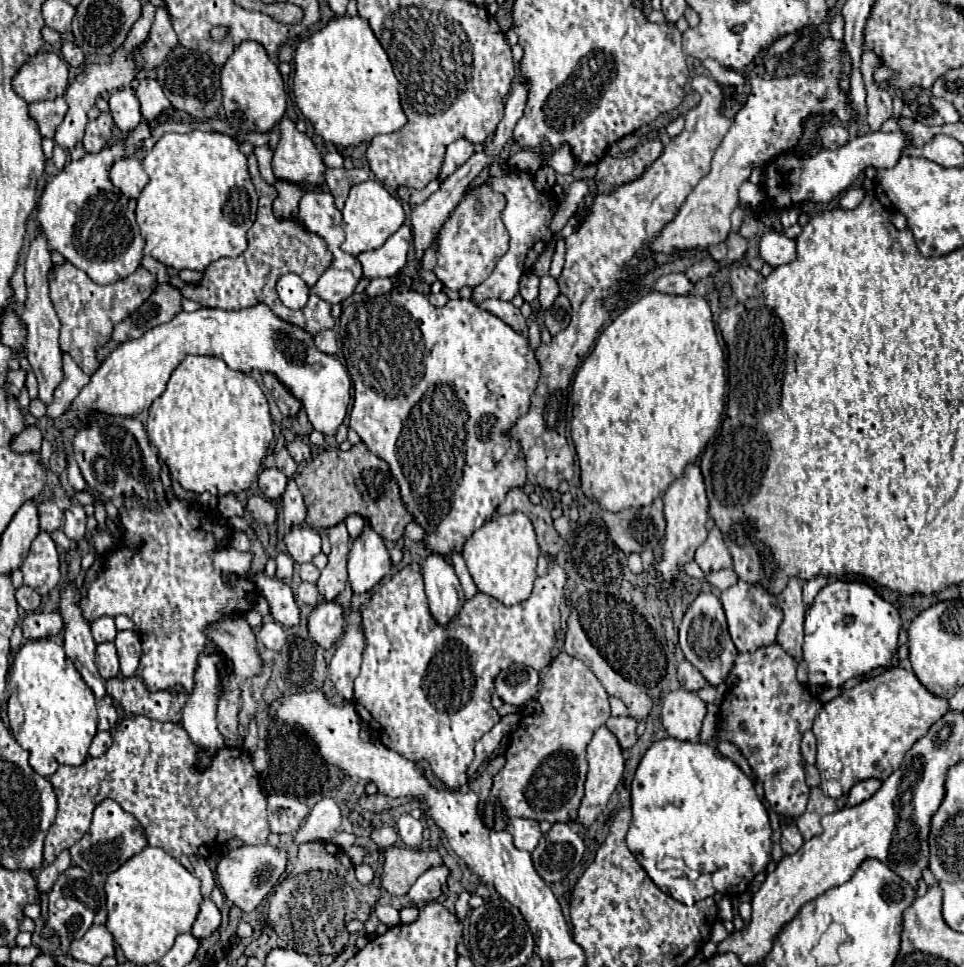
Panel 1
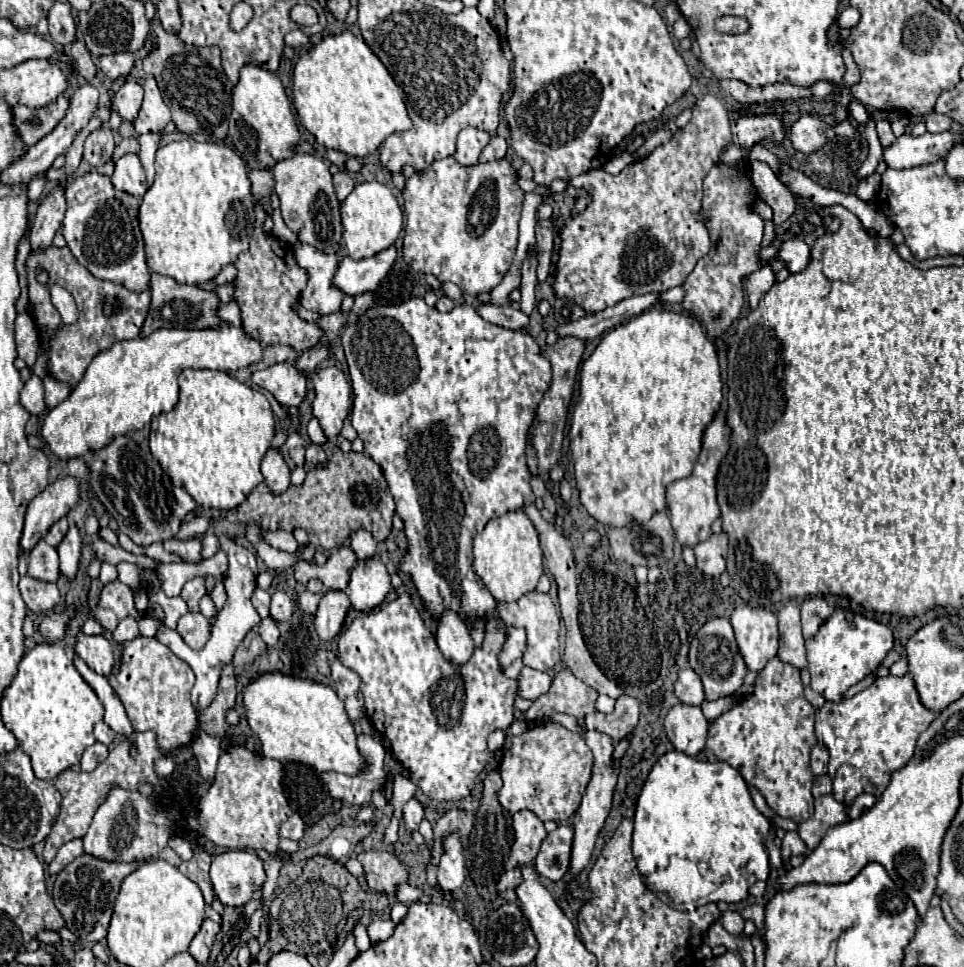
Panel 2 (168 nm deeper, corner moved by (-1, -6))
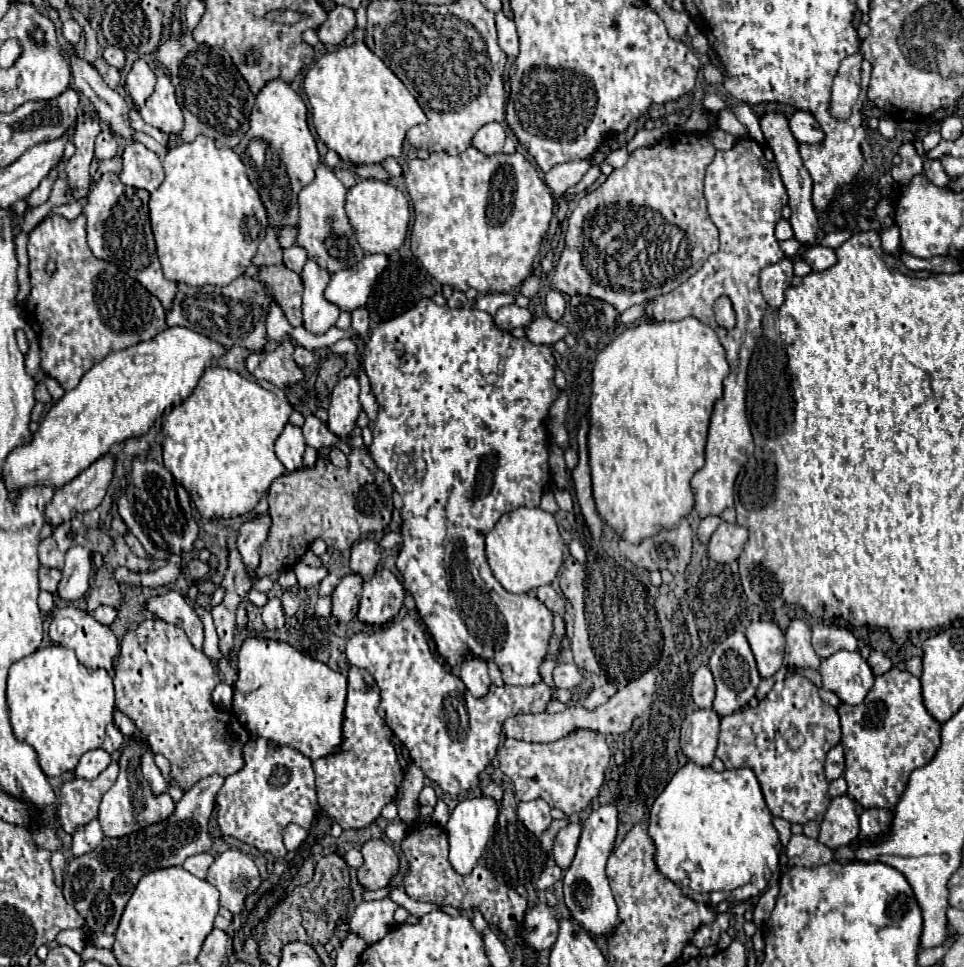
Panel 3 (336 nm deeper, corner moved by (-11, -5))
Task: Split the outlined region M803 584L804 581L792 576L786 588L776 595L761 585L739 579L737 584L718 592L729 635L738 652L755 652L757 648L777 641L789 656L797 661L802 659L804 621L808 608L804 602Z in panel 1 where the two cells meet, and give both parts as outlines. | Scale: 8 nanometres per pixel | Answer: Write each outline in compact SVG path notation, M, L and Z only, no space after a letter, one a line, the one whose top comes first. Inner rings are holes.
M792 576L786 588L777 595L779 608L784 617L779 626L776 641L789 656L797 661L802 659L804 621L808 608L804 602L803 584L804 581Z
M739 579L737 584L718 592L718 598L725 612L730 638L738 652L755 652L761 646L774 644L784 617L776 594L761 585Z

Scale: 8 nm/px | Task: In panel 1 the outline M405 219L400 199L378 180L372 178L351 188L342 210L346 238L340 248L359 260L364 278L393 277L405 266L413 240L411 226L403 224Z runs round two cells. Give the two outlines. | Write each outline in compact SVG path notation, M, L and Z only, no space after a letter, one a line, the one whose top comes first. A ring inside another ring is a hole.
M374 178L361 182L351 188L345 200L341 225L346 238L340 248L355 257L368 250L380 248L389 236L403 226L405 219L403 206L395 193L386 189L384 184Z
M403 224L383 246L356 256L361 263L364 278L393 277L399 273L405 266L412 240L411 226Z

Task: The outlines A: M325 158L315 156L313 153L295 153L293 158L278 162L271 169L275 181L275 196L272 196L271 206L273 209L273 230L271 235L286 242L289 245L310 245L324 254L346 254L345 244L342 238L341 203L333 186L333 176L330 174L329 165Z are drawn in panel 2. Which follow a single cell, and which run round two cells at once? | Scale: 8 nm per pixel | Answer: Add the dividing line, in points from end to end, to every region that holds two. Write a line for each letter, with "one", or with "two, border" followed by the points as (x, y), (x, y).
A: two, border (276, 194), (281, 218), (297, 238), (297, 243)

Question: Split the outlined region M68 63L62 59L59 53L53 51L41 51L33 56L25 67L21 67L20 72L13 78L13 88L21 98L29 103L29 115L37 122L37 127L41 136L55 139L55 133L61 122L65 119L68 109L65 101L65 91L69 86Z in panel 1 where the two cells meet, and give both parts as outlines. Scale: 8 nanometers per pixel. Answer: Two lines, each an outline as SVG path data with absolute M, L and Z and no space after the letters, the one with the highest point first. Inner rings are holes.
M41 51L13 78L13 88L27 103L64 96L69 86L68 63L59 53Z
M64 96L29 103L29 115L36 120L41 136L51 140L55 139L55 133L59 124L65 119L67 109L68 104Z

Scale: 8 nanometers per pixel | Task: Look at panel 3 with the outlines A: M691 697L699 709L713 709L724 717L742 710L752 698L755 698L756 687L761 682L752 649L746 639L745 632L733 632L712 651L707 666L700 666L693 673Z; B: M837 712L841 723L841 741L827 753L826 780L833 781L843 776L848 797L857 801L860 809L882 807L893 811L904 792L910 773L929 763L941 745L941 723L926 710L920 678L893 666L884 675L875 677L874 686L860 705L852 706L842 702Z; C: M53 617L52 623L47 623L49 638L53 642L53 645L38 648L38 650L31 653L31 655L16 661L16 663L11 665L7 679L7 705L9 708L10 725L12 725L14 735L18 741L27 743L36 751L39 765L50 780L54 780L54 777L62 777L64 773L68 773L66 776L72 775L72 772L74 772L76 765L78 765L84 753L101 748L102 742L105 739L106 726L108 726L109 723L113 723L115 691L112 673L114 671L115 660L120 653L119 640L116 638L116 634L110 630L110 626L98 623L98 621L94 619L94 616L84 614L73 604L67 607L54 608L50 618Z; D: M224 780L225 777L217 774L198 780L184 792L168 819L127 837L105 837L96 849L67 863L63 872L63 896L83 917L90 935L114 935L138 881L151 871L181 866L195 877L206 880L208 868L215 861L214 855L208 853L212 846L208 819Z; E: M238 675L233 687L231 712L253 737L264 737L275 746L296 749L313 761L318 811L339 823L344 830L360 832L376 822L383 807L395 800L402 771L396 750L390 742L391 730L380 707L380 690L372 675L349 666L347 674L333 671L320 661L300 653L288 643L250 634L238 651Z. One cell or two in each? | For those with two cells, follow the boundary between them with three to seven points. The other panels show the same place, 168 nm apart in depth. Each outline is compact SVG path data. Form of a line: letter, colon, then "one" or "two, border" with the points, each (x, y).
A: two, border (707, 666), (714, 682), (713, 708)
B: two, border (839, 744), (841, 745), (844, 758), (843, 775)
C: two, border (53, 644), (56, 643), (69, 648), (84, 665), (90, 668), (103, 668), (111, 673)
D: two, border (207, 852), (192, 854), (181, 866)
E: two, border (346, 675), (343, 739), (340, 742), (340, 749), (313, 762)

